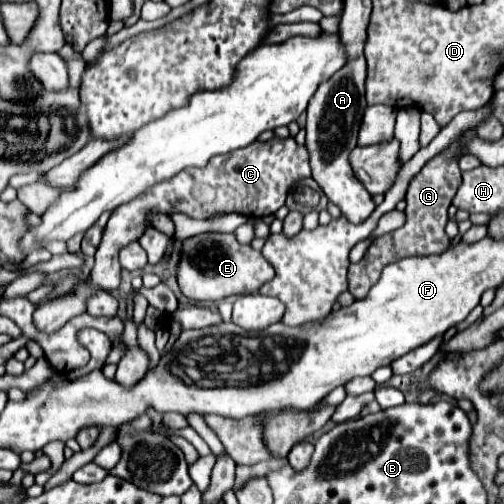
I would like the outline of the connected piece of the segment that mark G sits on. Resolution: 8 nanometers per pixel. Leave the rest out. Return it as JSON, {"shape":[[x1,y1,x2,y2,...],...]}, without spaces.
{"shape":[[468,131,466,135,462,135,456,143,452,143,452,147,448,147,446,151,442,151,440,155,436,155,432,161,428,161,422,171,410,181,408,191,406,191,406,225,386,233,378,239,374,239,364,255,364,259,356,265,350,265,348,271,348,283,350,283,350,293,356,299,362,299,368,295,370,287,376,285,376,281,380,279,380,273,386,265,404,259,404,257,414,257,414,255,432,255,432,253,442,253,450,247,452,239,446,235,444,227,448,223,448,207,452,203,452,197,456,195,456,189,462,183,462,175,458,169,458,161,454,159,454,151,458,149,458,145,462,145,466,139,470,139,476,131]]}

